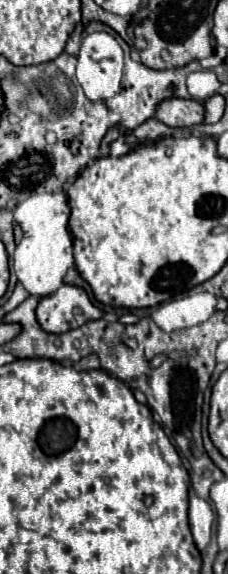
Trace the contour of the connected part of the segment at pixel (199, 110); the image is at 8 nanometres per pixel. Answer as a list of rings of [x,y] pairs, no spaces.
[[[167,99],[157,107],[157,119],[169,127],[191,127],[205,123],[205,107],[193,99]]]

